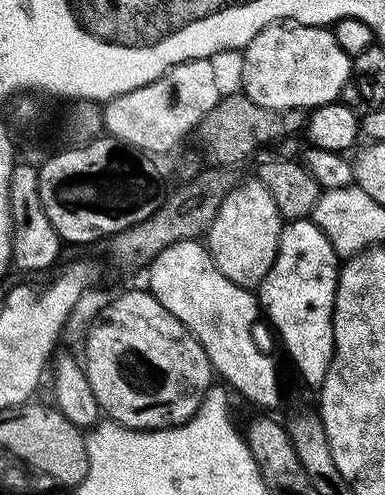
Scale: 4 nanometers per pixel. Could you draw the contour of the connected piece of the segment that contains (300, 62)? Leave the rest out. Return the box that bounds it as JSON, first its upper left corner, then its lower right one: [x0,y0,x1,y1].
[240,23,352,109]

